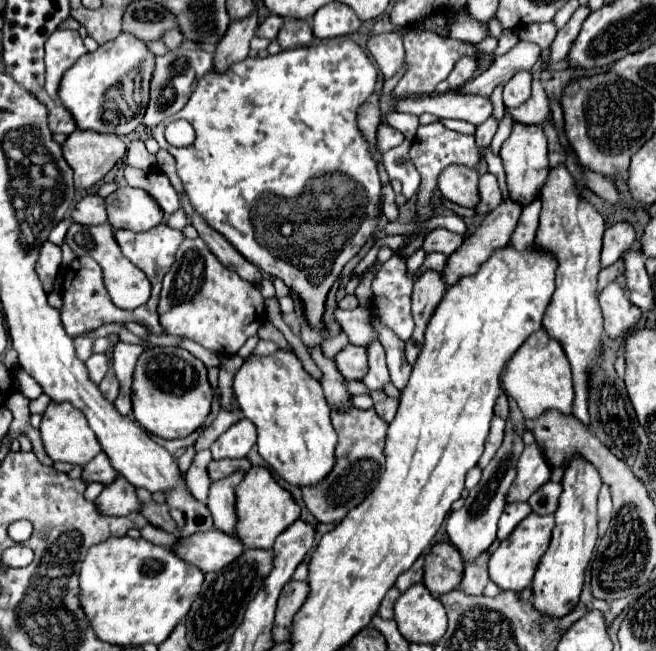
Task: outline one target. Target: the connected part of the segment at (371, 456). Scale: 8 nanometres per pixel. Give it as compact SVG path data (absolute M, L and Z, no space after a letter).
M351 408L347 412L331 412L333 426L339 436L337 444L337 464L333 472L317 484L317 488L303 488L303 500L311 514L319 522L339 522L347 516L349 510L353 510L359 502L363 502L369 492L375 488L375 482L385 472L385 442L387 442L387 424L373 412L373 410L357 410Z

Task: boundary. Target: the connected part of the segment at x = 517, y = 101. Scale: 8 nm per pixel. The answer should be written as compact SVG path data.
M517 72L503 88L503 102L509 108L517 108L531 98L531 72Z

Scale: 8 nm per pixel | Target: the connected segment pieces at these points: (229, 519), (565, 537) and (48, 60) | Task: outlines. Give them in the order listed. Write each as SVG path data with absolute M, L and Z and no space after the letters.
M243 470L233 472L231 476L225 476L217 482L211 484L209 496L207 496L207 506L213 512L215 528L233 534L235 532L235 486L243 480Z
M573 460L565 468L563 494L555 512L555 530L551 546L541 558L533 578L533 608L547 618L559 620L571 614L583 590L585 570L591 560L591 552L597 542L597 494L601 488L599 472L587 460Z
M55 30L45 42L45 90L49 98L57 98L59 82L63 74L83 56L87 48L79 32L75 30Z

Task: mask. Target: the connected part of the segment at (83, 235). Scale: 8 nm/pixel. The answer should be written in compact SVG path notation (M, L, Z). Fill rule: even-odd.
M73 224L69 228L69 232L67 232L65 242L71 246L71 250L77 256L91 256L91 258L95 258L101 264L107 292L109 292L111 300L117 306L121 306L121 308L135 308L135 306L145 304L145 300L149 300L151 284L149 284L147 276L121 254L121 248L119 248L119 244L117 244L117 240L113 236L113 228L109 224L101 224L101 226Z

